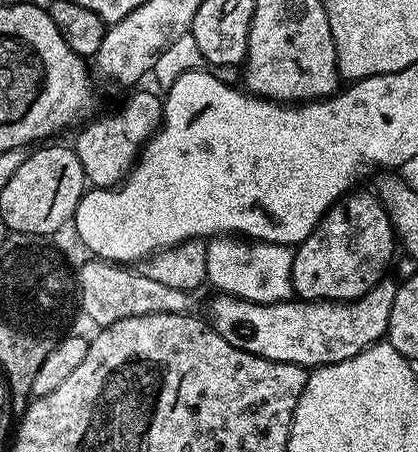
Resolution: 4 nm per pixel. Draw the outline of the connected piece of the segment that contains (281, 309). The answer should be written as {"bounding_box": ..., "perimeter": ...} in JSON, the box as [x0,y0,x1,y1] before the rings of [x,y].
{"bounding_box":[209,279,397,369],"perimeter":[[[380,279],[369,293],[349,303],[261,303],[219,293],[211,303],[209,325],[218,335],[225,337],[229,345],[269,361],[292,363],[308,369],[349,361],[349,357],[357,357],[357,353],[369,349],[386,336],[389,313],[393,313],[393,297],[397,297],[397,286],[389,279]]]}

